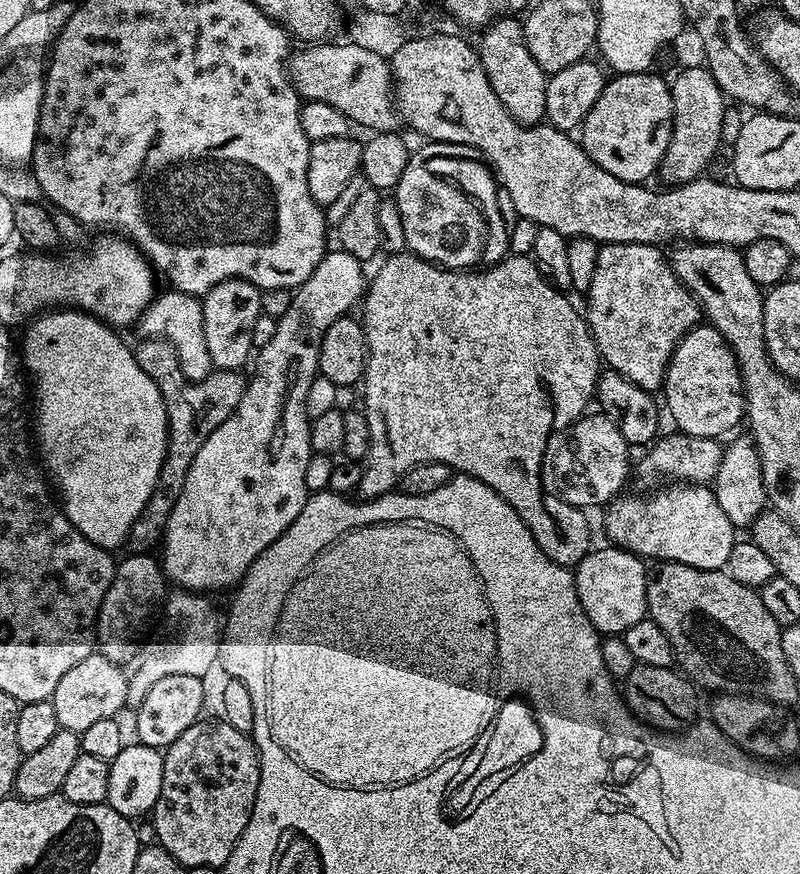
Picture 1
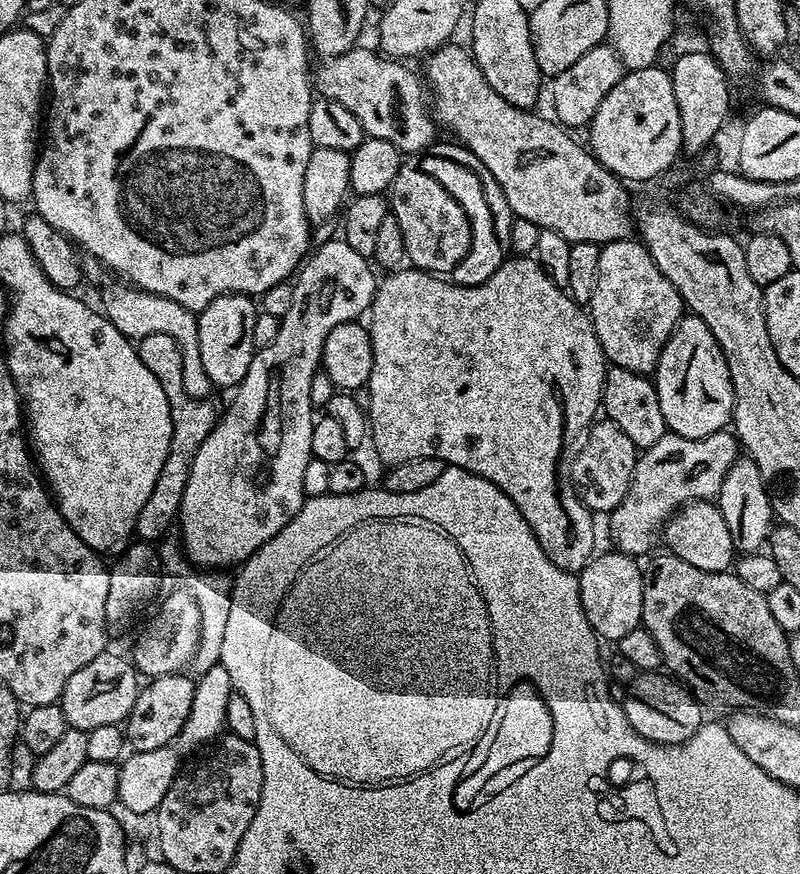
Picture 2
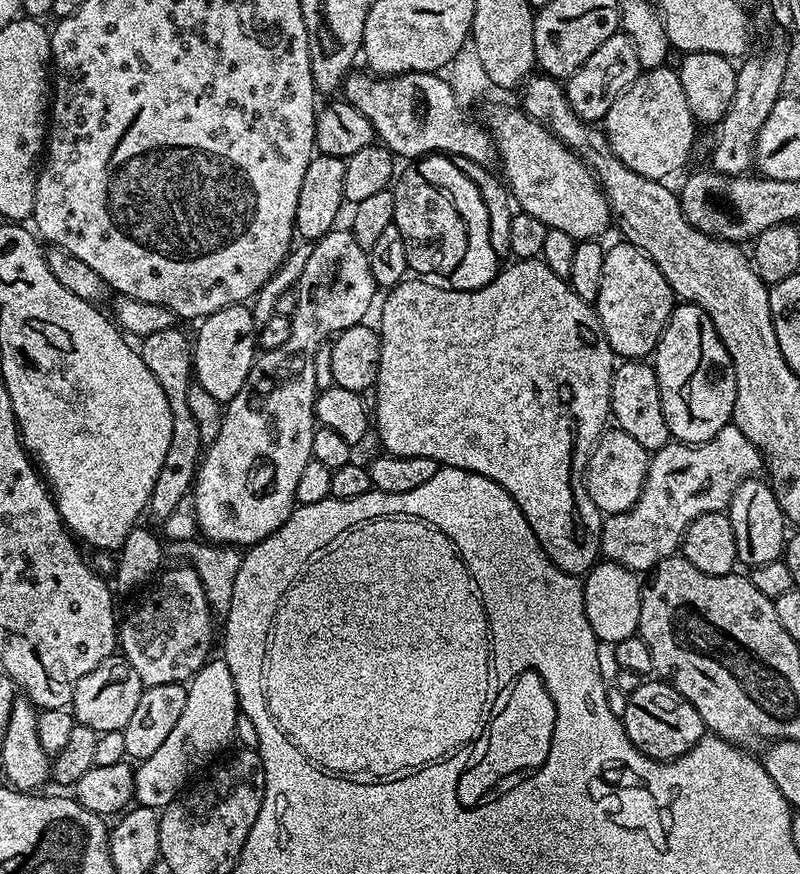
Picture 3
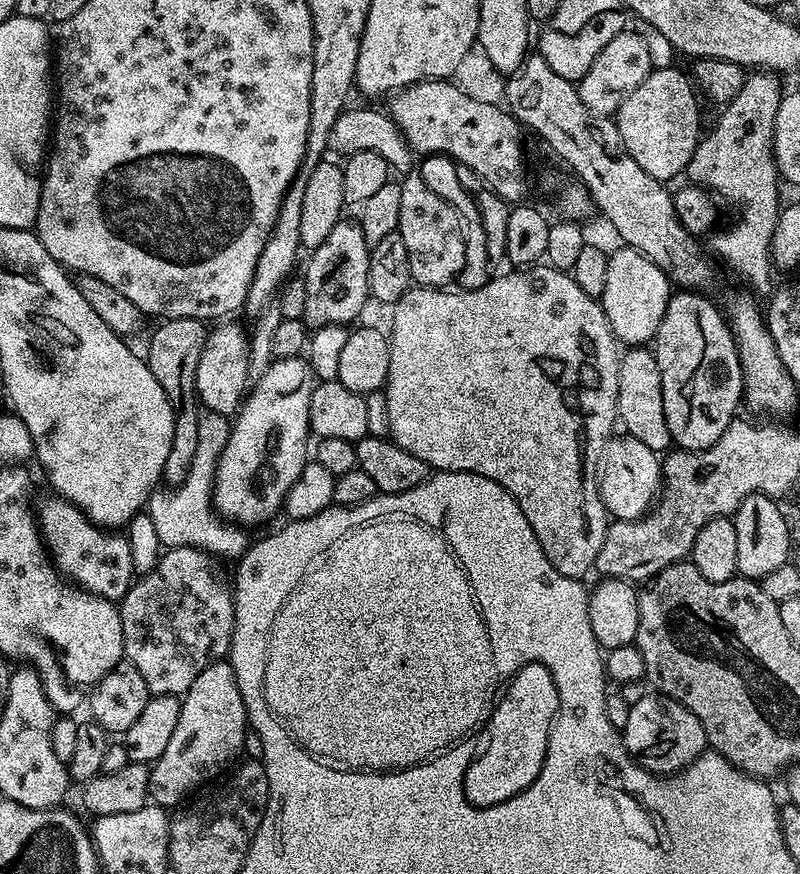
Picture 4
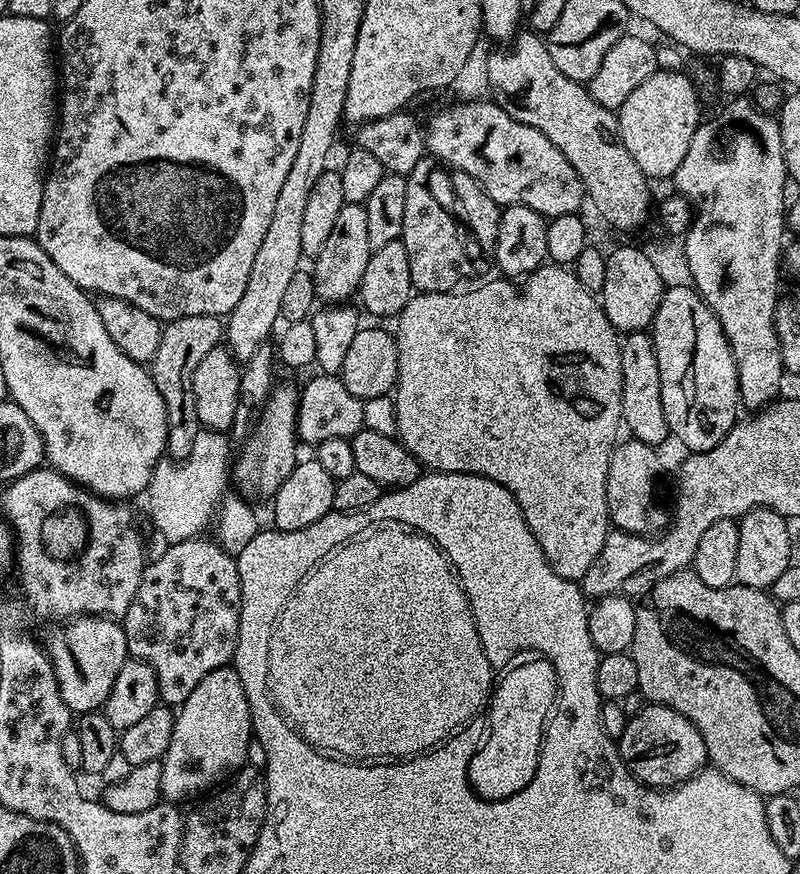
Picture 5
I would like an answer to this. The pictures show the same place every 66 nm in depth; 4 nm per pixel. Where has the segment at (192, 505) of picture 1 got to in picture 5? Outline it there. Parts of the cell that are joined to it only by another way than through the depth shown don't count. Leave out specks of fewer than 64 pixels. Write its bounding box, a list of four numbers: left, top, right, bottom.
[234,204,374,502]

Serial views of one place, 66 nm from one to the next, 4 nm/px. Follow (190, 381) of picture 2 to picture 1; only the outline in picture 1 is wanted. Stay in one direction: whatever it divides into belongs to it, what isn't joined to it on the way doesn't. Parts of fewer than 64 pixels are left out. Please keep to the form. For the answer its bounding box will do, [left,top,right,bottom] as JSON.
[138,291,214,381]

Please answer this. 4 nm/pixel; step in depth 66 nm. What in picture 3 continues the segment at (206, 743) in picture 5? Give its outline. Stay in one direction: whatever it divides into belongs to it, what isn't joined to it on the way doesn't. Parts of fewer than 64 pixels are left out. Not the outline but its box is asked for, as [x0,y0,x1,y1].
[134,658,242,810]

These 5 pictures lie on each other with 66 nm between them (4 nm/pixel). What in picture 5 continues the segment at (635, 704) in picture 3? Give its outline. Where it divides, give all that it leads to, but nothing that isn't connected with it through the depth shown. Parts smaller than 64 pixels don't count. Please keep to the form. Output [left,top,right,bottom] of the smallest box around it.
[618,703,708,788]

